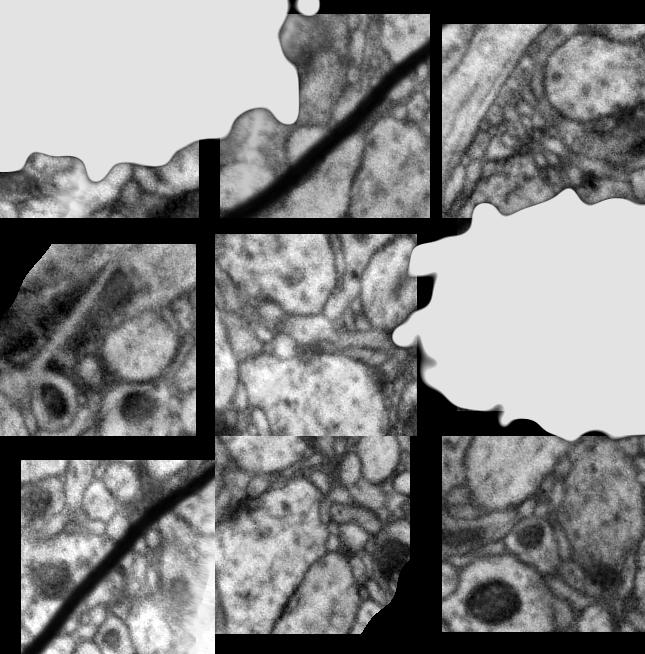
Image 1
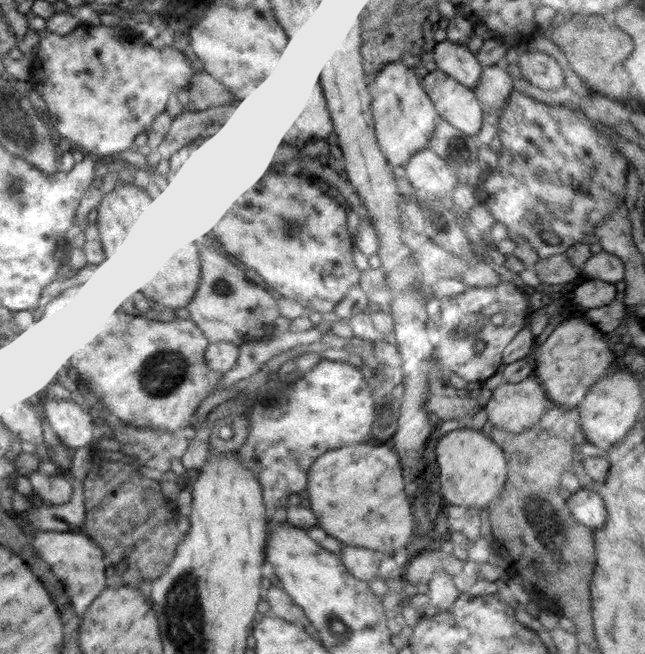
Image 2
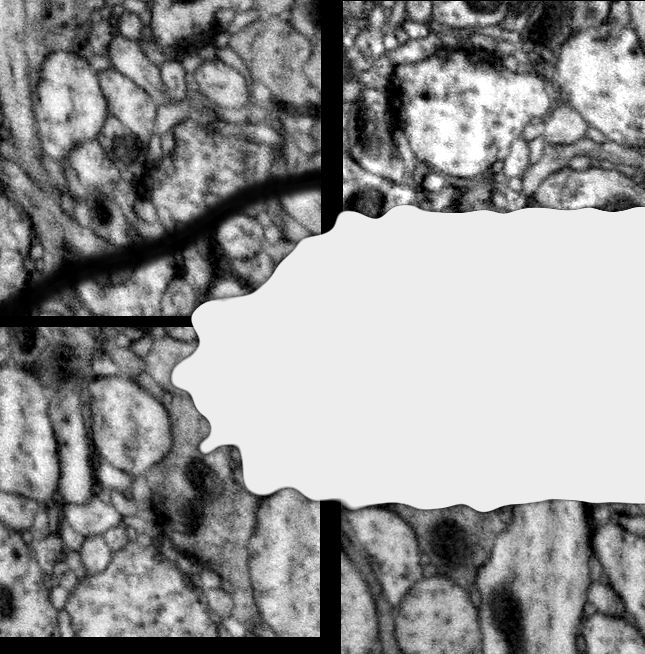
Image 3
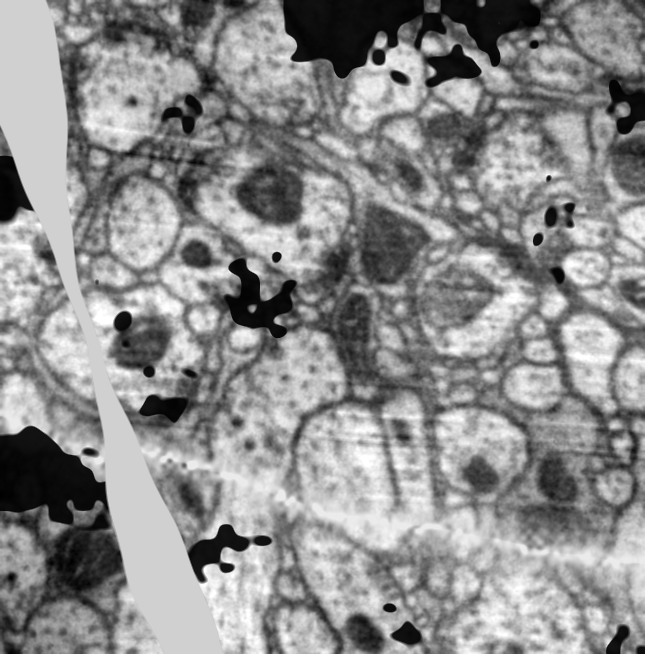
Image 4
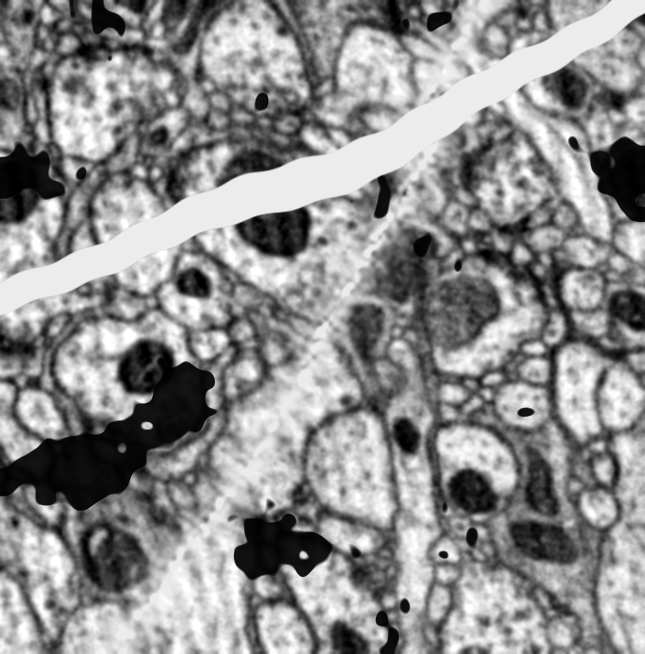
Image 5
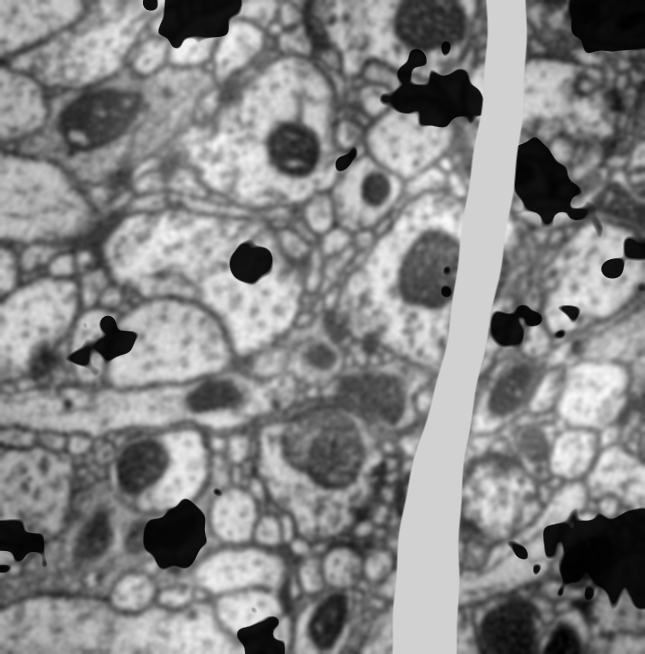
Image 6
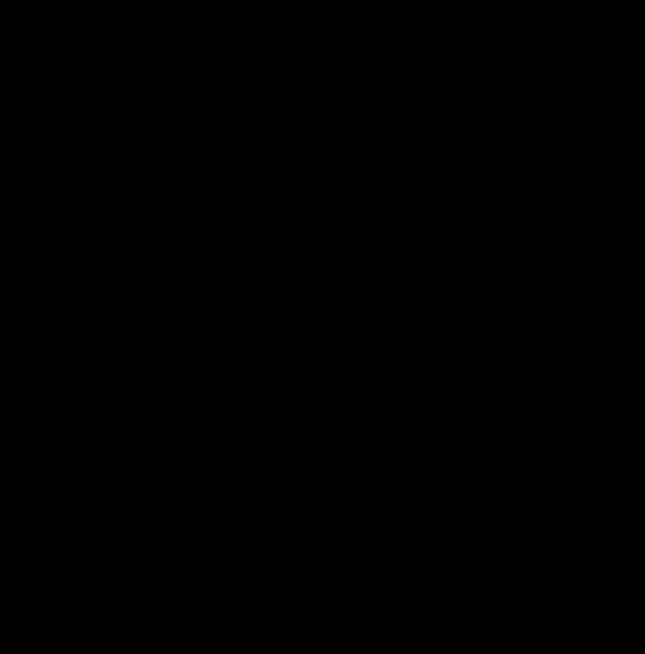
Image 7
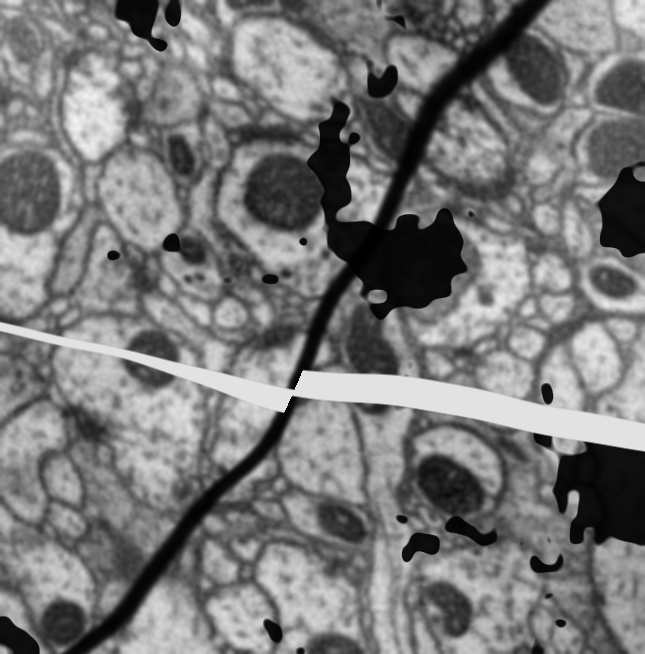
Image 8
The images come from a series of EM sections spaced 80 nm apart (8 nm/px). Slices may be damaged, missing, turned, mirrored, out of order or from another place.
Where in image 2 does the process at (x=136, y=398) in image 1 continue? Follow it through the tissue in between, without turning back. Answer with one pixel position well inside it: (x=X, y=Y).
(x=570, y=355)

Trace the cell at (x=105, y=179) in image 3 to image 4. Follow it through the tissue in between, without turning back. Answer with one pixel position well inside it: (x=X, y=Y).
(x=405, y=133)

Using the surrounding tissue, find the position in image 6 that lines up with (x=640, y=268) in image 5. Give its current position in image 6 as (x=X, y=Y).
(x=364, y=627)

